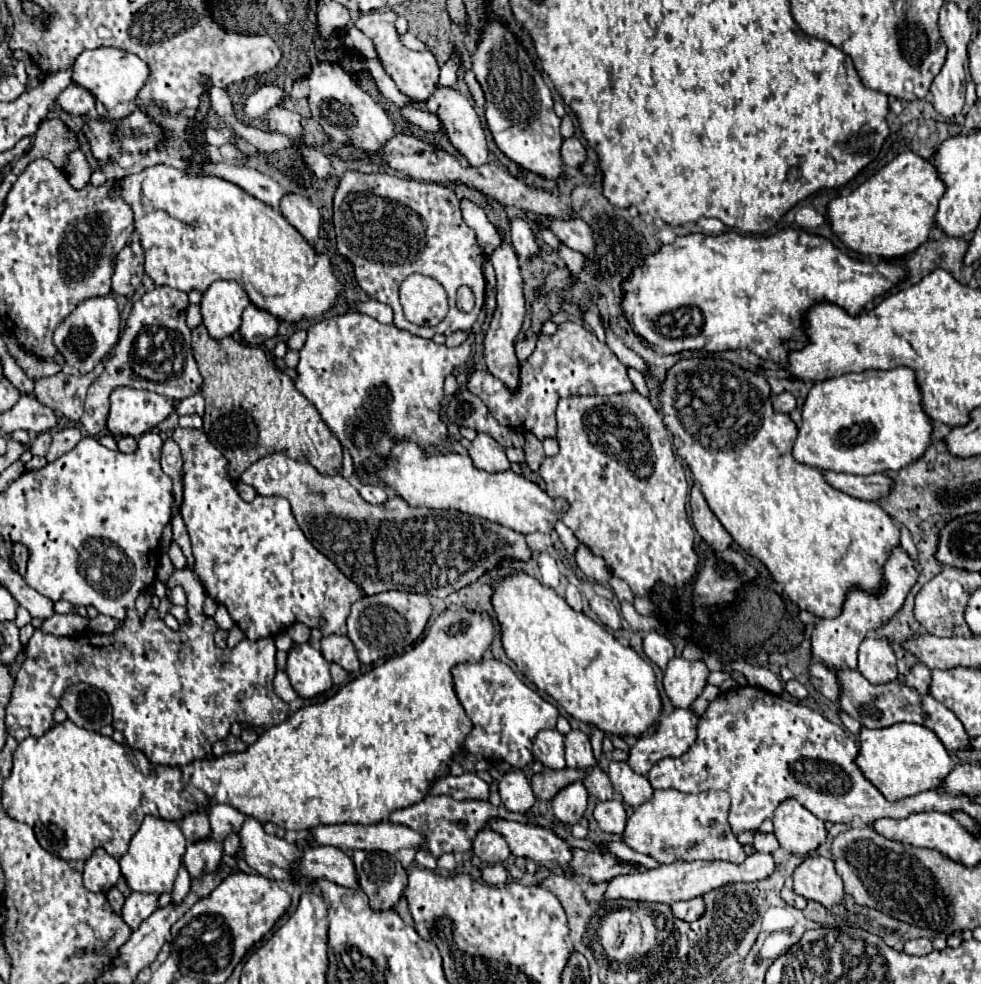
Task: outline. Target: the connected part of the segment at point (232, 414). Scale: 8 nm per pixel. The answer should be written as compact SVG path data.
M204 325L192 329L192 351L198 363L198 371L204 377L202 395L206 399L206 411L202 415L204 433L210 443L220 449L230 461L230 477L236 481L242 471L246 471L254 461L270 453L286 453L288 457L314 465L320 473L336 473L342 465L342 445L330 433L328 425L322 421L316 407L294 387L294 381L280 371L264 353L262 347L252 347L238 343L234 337L212 339Z

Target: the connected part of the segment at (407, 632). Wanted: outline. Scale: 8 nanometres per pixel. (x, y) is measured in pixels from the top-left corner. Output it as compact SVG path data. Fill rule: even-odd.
M386 591L372 597L362 597L352 605L348 615L348 639L354 643L360 663L372 665L378 659L404 653L404 647L412 645L422 635L430 613L430 601L420 593Z

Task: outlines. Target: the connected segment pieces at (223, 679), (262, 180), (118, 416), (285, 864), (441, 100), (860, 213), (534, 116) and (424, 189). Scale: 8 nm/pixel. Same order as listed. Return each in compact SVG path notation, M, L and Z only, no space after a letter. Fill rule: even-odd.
M190 572L188 577L190 577L190 581L188 581L188 595L186 595L187 609L188 615L190 615L190 619L192 619L192 625L188 625L188 627L186 627L186 625L180 625L180 631L170 631L170 629L164 625L164 621L158 619L158 611L156 611L156 609L148 609L146 619L144 619L142 623L140 623L140 619L138 619L136 609L128 611L128 617L124 619L124 627L122 627L122 629L116 629L116 631L110 633L110 635L94 635L94 637L90 637L90 635L80 635L80 637L72 639L72 637L54 637L54 635L46 635L46 633L42 633L40 629L36 629L34 635L32 635L32 639L28 641L26 661L24 661L24 665L22 665L20 671L18 671L16 685L14 685L14 691L12 691L12 699L10 699L8 707L6 707L6 731L8 731L16 741L24 741L26 737L40 737L40 735L44 735L44 733L54 725L52 711L56 709L58 699L62 697L64 689L66 689L68 685L74 685L74 683L88 683L88 685L100 687L100 689L104 689L104 691L108 693L108 699L110 699L110 705L112 705L112 725L114 725L114 729L120 729L120 731L124 733L124 737L126 737L126 743L128 743L132 749L142 751L142 753L148 757L148 761L154 763L154 765L180 767L180 765L188 765L188 763L192 763L192 761L204 759L204 757L212 751L212 745L214 745L218 739L220 739L220 741L226 739L226 735L230 733L230 725L232 725L234 721L238 721L238 723L242 723L242 725L250 723L252 727L264 727L264 725L266 725L266 727L272 727L272 725L276 725L276 723L282 723L282 721L290 715L290 707L288 707L288 703L282 701L282 709L280 709L280 699L276 697L274 687L272 687L272 681L274 681L274 675L276 675L276 646L274 639L268 637L268 639L252 641L252 643L250 643L248 639L242 639L242 641L236 645L236 649L218 649L218 647L214 645L216 623L214 623L214 619L206 619L203 613L206 590L193 572Z
M204 163L202 167L204 173L208 175L216 175L222 177L238 187L242 187L246 193L250 193L252 197L260 199L262 203L270 205L270 207L278 207L278 201L282 201L282 197L286 197L286 189L274 181L270 175L260 173L252 167L246 165L232 165L232 163Z
M116 387L110 395L108 431L138 439L142 433L158 427L176 407L176 399L134 387Z
M248 817L248 819L246 819L246 823L242 825L242 829L240 829L238 835L240 835L240 853L242 853L242 859L244 859L254 871L258 871L258 873L264 875L264 877L276 879L276 881L292 881L292 883L296 883L296 881L292 879L290 865L300 857L300 851L298 851L292 843L288 843L286 839L280 839L280 837L276 837L276 835L268 835L268 833L264 831L262 823L256 821L254 817Z
M436 87L436 91L426 99L426 101L416 101L418 109L426 109L430 113L438 113L446 135L450 143L468 159L470 165L484 165L488 161L488 143L486 143L486 133L480 123L478 113L474 111L468 95L464 95L456 87Z
M906 151L900 153L894 161L884 165L874 177L870 177L866 183L862 183L852 195L848 197L836 197L828 205L828 221L832 231L840 237L840 241L862 255L876 255L882 259L900 259L912 251L916 251L920 245L930 241L930 233L936 229L936 211L938 201L942 199L946 191L944 181L938 175L938 169L920 155Z
M494 21L486 25L482 41L472 55L472 71L486 95L486 123L498 149L522 169L544 179L564 177L560 155L564 137L560 135L560 119L552 107L552 93L520 41L504 25Z
M346 171L340 179L340 185L334 195L334 229L336 229L336 243L338 253L352 261L354 275L358 285L376 301L386 303L394 311L394 327L408 331L416 337L432 339L436 333L450 335L454 331L472 331L472 325L476 323L476 317L484 303L484 275L482 275L482 259L484 251L476 241L476 233L464 223L460 213L460 203L456 195L438 183L418 183L412 179L400 179L392 175L380 175L380 173L354 173ZM422 273L432 279L436 279L448 293L450 311L448 315L436 325L436 327L416 327L406 321L406 317L396 315L396 297L400 283L412 275ZM468 285L476 295L476 305L470 313L460 313L454 303L454 289Z

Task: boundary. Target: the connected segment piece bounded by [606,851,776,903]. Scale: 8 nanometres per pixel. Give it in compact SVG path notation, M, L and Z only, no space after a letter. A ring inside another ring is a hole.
M752 853L742 865L734 865L728 861L676 861L670 865L660 865L658 869L650 869L644 873L630 873L622 877L614 877L608 883L606 899L632 899L632 901L658 901L658 903L676 903L688 901L698 895L704 895L712 889L742 883L742 881L762 881L770 877L776 869L772 853Z

